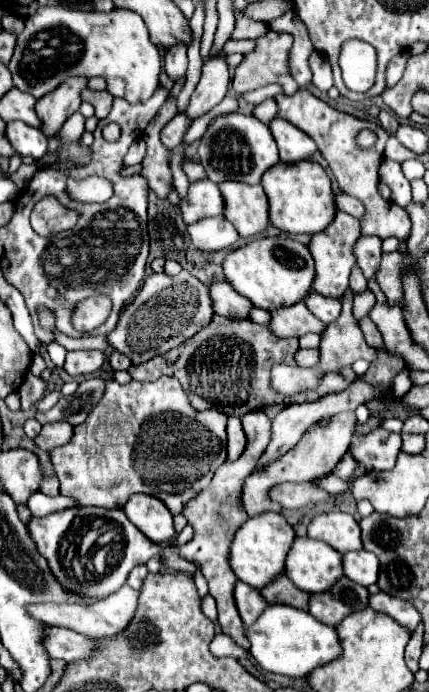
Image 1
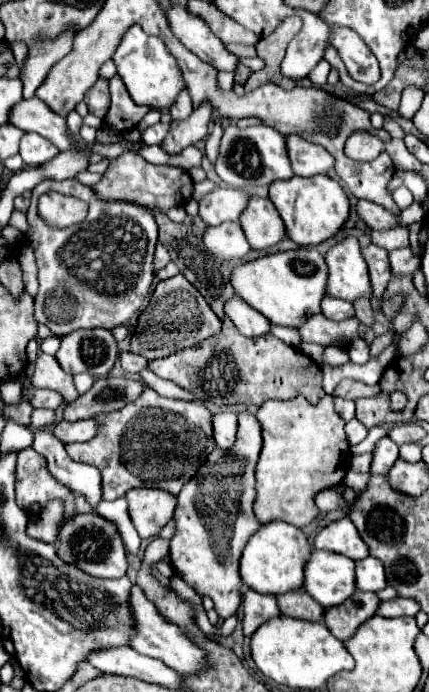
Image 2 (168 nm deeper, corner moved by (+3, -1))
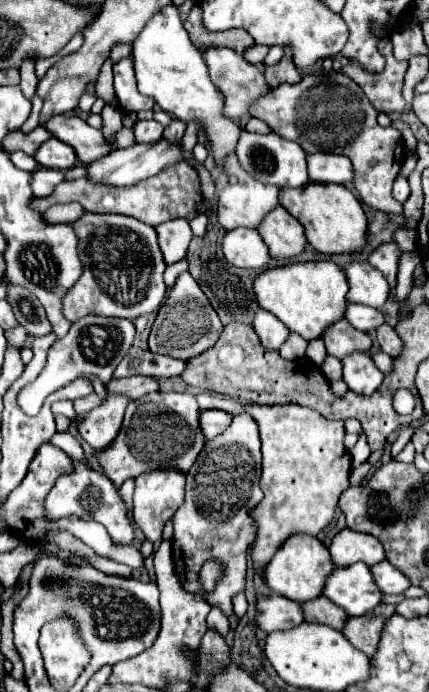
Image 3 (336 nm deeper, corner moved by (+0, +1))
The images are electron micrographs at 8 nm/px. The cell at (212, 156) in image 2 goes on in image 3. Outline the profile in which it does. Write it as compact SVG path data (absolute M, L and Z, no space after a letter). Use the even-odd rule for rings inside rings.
M230 153L226 157L226 169L231 174L238 177L238 181L234 185L228 185L222 193L220 193L220 199L218 199L218 221L222 223L224 229L236 229L236 227L250 227L250 229L256 229L264 215L268 215L268 211L272 211L280 201L278 201L278 193L280 189L278 187L272 187L272 185L264 185L256 179L252 179L252 175L248 175L242 168L235 153Z

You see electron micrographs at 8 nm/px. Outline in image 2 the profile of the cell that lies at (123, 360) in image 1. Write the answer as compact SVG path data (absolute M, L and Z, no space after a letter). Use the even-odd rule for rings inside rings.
M129 351L119 353L119 363L121 363L121 367L123 367L125 373L139 373L139 371L145 369L145 365L147 365L145 357L139 357L139 355L129 353Z

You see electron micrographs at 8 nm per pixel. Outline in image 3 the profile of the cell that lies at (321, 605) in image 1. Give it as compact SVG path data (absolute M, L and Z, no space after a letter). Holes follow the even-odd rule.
M380 603L374 611L370 611L368 615L362 617L350 617L346 627L344 627L344 635L350 639L350 643L364 651L370 659L374 657L378 643L380 643L380 633L386 625L386 621L394 615L394 605L386 605Z

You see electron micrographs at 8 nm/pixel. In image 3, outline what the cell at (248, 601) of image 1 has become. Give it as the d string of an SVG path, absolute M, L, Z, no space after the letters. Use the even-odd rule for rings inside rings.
M268 593L258 597L258 627L266 633L286 631L300 623L304 623L304 613L300 611L300 603L292 599L284 599L282 595Z

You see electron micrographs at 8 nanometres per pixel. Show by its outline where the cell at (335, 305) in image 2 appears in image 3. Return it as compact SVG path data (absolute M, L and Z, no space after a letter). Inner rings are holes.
M354 303L348 305L346 319L348 319L356 329L360 329L360 331L372 331L372 329L378 329L380 325L386 323L382 311L372 309L372 307L364 307L364 305L354 305Z

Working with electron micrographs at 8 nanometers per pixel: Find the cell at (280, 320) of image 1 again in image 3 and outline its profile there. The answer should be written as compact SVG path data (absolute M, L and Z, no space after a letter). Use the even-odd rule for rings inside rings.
M346 319L334 323L324 335L324 343L328 349L328 355L344 359L344 355L350 355L354 351L370 351L372 349L372 337L364 331L354 329Z

